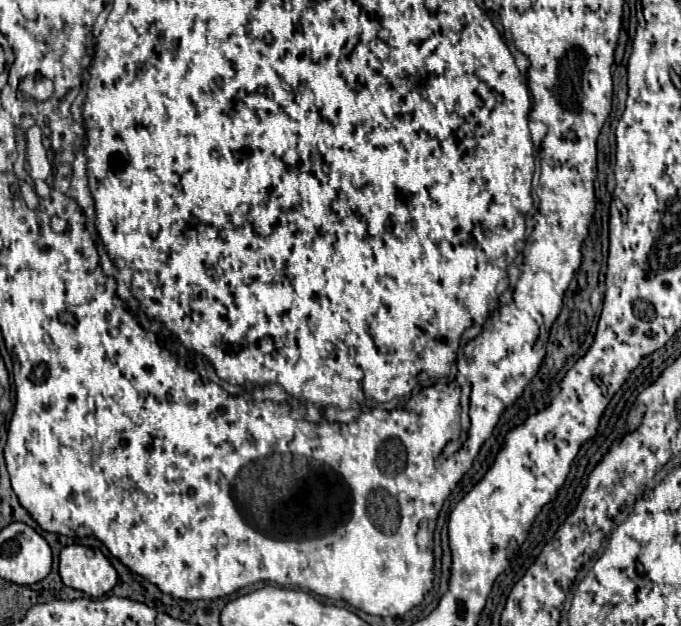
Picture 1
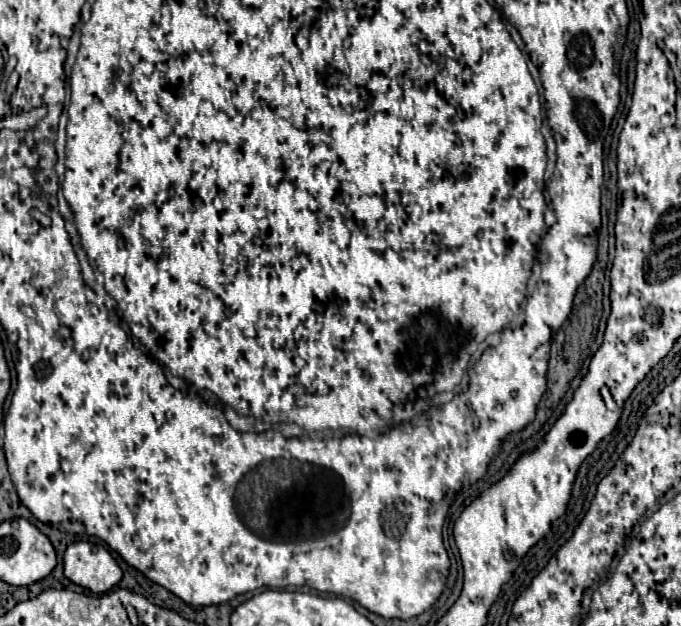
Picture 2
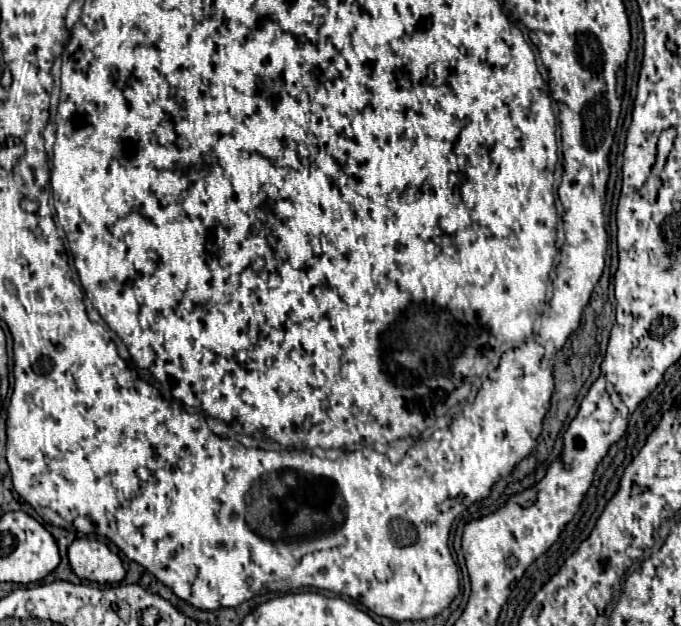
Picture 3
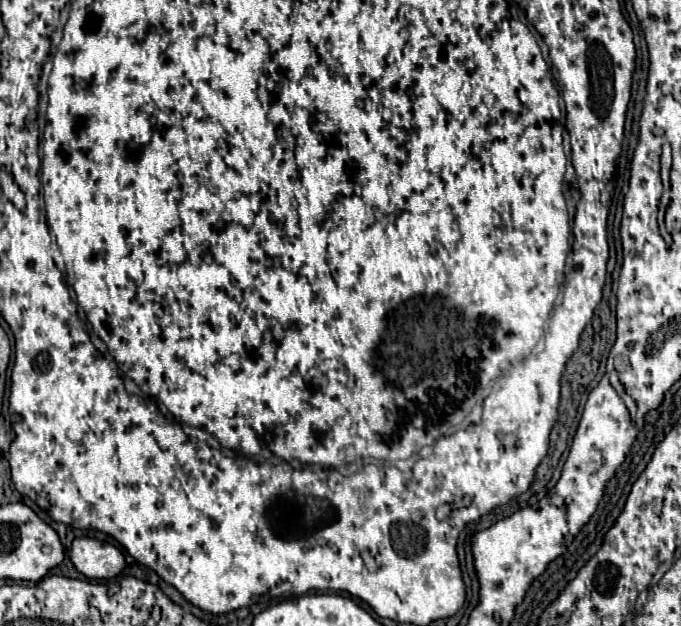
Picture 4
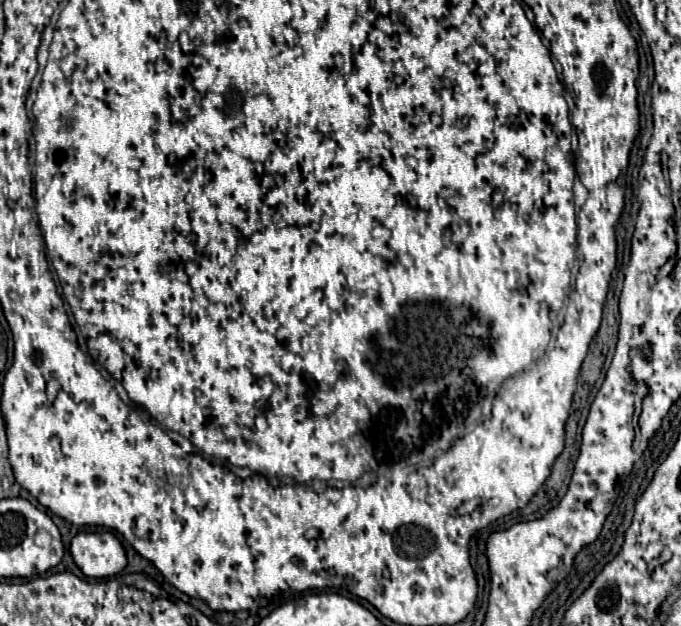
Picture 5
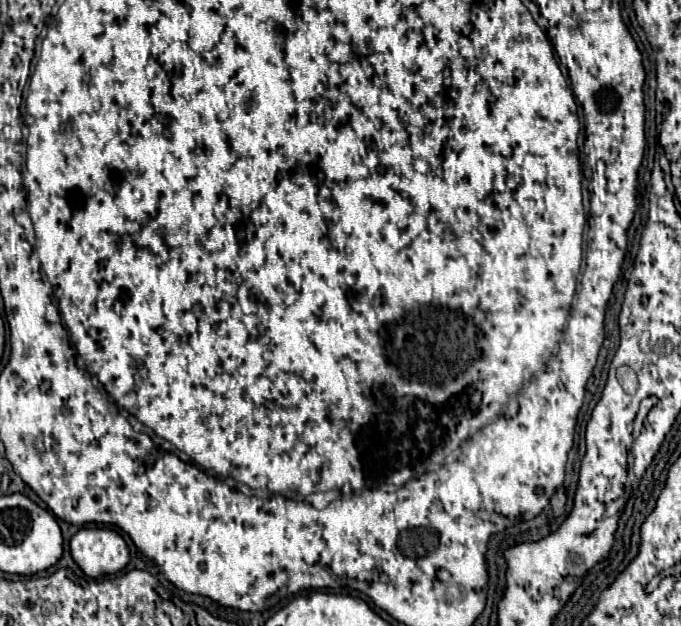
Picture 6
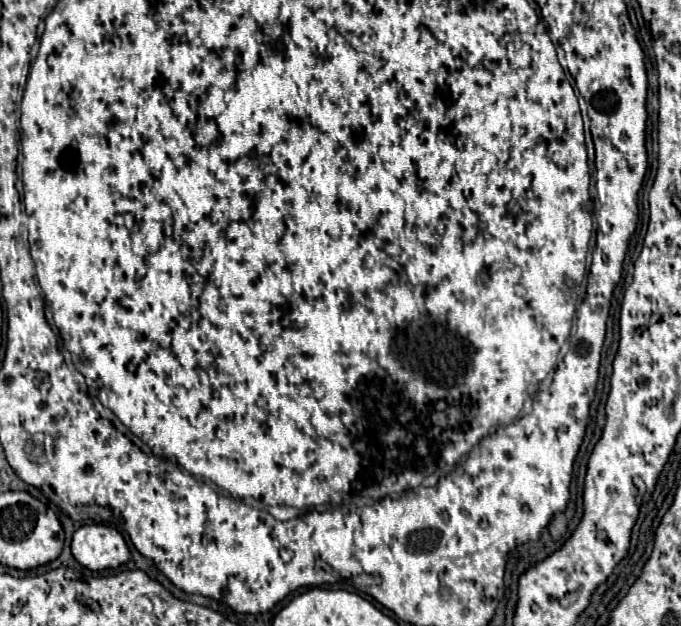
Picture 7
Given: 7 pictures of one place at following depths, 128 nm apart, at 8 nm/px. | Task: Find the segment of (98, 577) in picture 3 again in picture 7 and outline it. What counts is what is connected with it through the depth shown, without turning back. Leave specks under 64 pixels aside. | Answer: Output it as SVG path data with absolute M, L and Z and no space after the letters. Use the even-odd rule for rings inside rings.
M80 526L72 536L72 554L88 570L118 568L130 560L122 534L112 526Z

